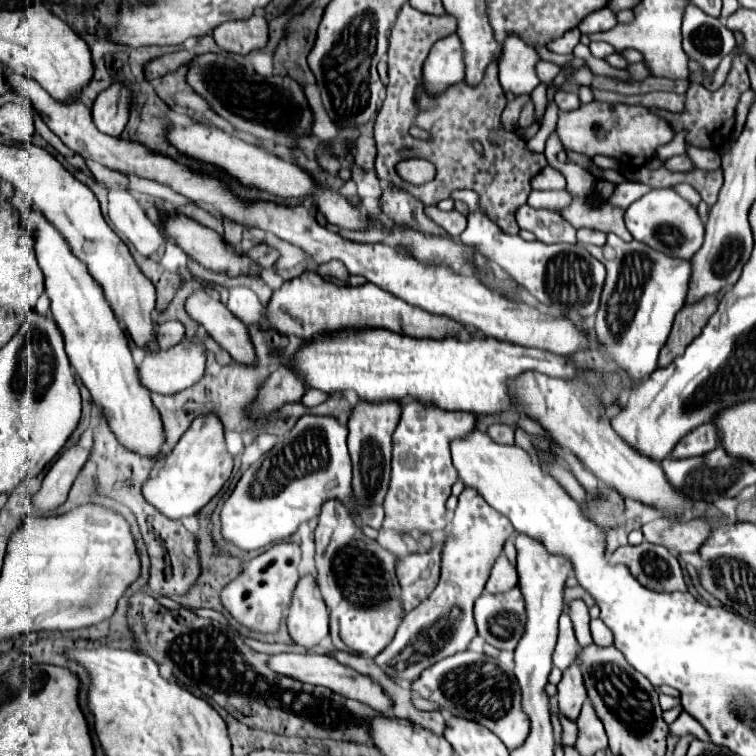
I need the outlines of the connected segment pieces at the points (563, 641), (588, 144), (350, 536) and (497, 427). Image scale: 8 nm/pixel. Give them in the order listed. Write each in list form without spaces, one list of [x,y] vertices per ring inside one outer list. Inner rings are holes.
[[[563,614],[559,618],[559,642],[557,642],[557,648],[553,654],[555,667],[564,672],[573,662],[575,650],[577,650],[577,640],[575,640],[573,624],[571,624],[571,618],[567,614]]]
[[[591,102],[581,104],[579,108],[569,112],[559,112],[557,136],[563,148],[569,152],[579,152],[589,158],[593,158],[595,154],[603,154],[609,158],[617,158],[627,168],[639,168],[657,154],[657,148],[669,144],[675,132],[665,118],[645,106]]]
[[[331,498],[323,504],[321,514],[317,516],[319,524],[315,528],[315,564],[317,564],[317,584],[321,596],[331,614],[331,640],[335,650],[357,654],[363,658],[375,658],[395,636],[397,626],[401,624],[401,606],[399,606],[399,584],[395,576],[395,560],[391,552],[381,548],[375,540],[367,538],[359,526],[353,522],[345,504],[337,498]]]
[[[491,424],[487,428],[487,434],[497,444],[513,444],[513,432],[515,432],[515,426],[507,426],[507,424]]]

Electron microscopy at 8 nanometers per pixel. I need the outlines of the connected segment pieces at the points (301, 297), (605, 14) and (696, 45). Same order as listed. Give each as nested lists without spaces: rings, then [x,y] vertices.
[[[303,272],[301,276],[283,282],[279,290],[273,292],[271,302],[267,306],[269,312],[269,328],[277,330],[285,336],[301,336],[303,340],[313,340],[323,332],[337,332],[349,328],[385,328],[391,332],[401,332],[413,338],[433,338],[441,340],[445,336],[459,338],[467,332],[459,322],[451,320],[449,316],[435,316],[425,312],[423,308],[411,306],[397,296],[377,288],[375,284],[363,286],[335,286],[333,282],[325,282],[315,272]]]
[[[601,8],[597,12],[593,12],[591,16],[587,16],[578,26],[583,34],[592,34],[600,31],[607,31],[617,24],[617,16],[613,10],[609,8]]]
[[[693,2],[685,6],[683,50],[689,56],[689,60],[699,62],[705,72],[705,74],[691,74],[689,82],[703,84],[703,80],[717,70],[721,58],[731,54],[735,46],[737,46],[735,36],[731,30],[725,28],[723,20],[705,14]]]

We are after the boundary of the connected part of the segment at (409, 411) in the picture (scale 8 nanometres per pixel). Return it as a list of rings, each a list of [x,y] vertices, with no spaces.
[[[415,400],[401,404],[401,420],[393,434],[393,472],[389,492],[385,496],[383,528],[409,532],[445,530],[445,502],[451,496],[451,486],[459,480],[451,462],[449,444],[453,438],[465,438],[477,426],[477,416],[471,412],[445,412],[433,406],[423,406]]]

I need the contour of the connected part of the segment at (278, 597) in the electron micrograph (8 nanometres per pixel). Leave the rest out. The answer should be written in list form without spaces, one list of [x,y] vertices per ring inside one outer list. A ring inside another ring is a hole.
[[[291,542],[273,544],[269,550],[249,560],[243,566],[241,574],[221,590],[221,604],[225,612],[229,612],[241,626],[245,626],[251,632],[275,634],[281,626],[281,620],[287,616],[293,598],[293,588],[299,580],[299,560],[301,550],[297,544]]]

